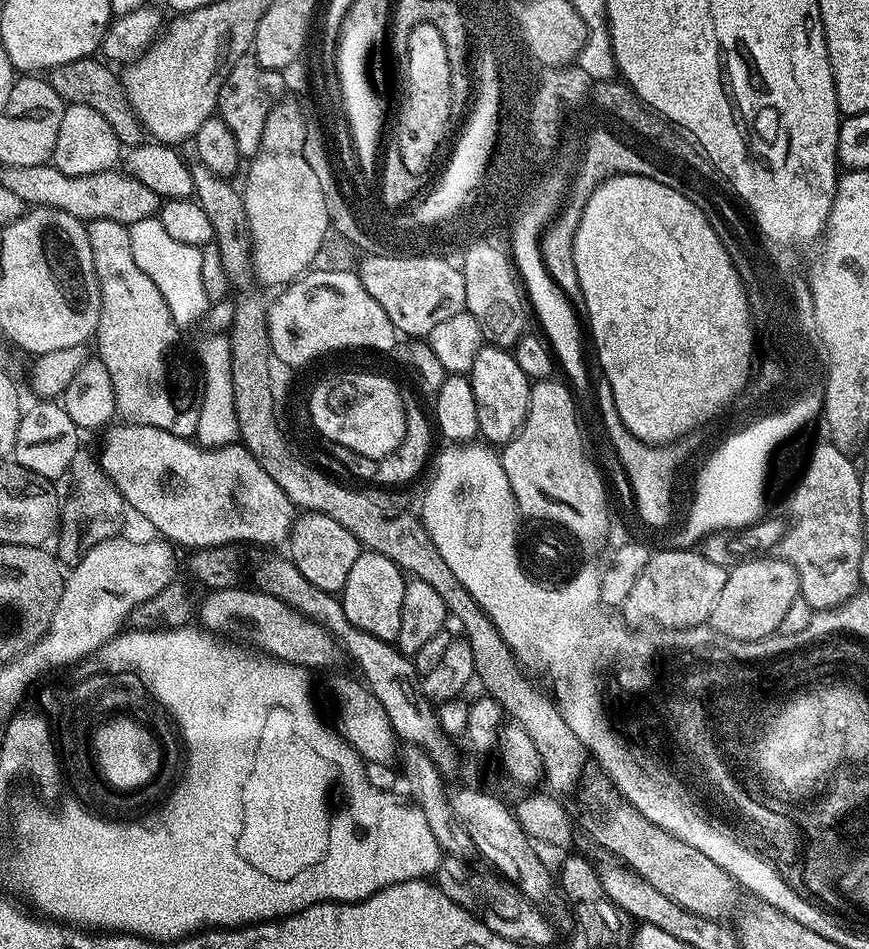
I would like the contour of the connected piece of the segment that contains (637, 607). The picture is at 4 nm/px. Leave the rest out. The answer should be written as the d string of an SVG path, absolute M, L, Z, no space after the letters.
M698 550L653 551L626 597L623 619L632 626L647 625L644 623L649 620L649 625L677 630L707 625L718 602L718 594L722 594L722 586L726 586L728 574L728 568L714 566L714 562L709 562Z

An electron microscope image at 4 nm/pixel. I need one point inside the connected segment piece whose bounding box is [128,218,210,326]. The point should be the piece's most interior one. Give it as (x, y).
(176, 268)

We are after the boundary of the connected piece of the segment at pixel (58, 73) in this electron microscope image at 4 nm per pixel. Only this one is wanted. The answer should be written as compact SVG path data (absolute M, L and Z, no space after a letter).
M85 58L60 64L51 69L50 83L57 94L68 104L85 104L90 106L90 110L98 110L98 114L102 114L102 118L106 118L106 122L110 122L114 134L118 134L121 145L135 146L145 143L144 126L136 117L134 106L124 89L123 79L117 73L115 76L111 72L113 69L107 63L97 60L96 58Z

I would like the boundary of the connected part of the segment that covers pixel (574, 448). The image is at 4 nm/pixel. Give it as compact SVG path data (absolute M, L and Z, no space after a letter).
M563 379L538 380L532 384L530 406L524 419L524 425L516 432L514 439L503 445L499 453L502 470L506 470L506 478L510 482L510 490L516 499L516 507L521 513L533 516L536 522L555 522L568 529L577 541L600 540L609 535L604 527L604 501L600 479L592 472L592 464L584 460L584 451L580 445L580 436L576 436L576 426L582 422L576 414L576 400L572 397L573 389Z

